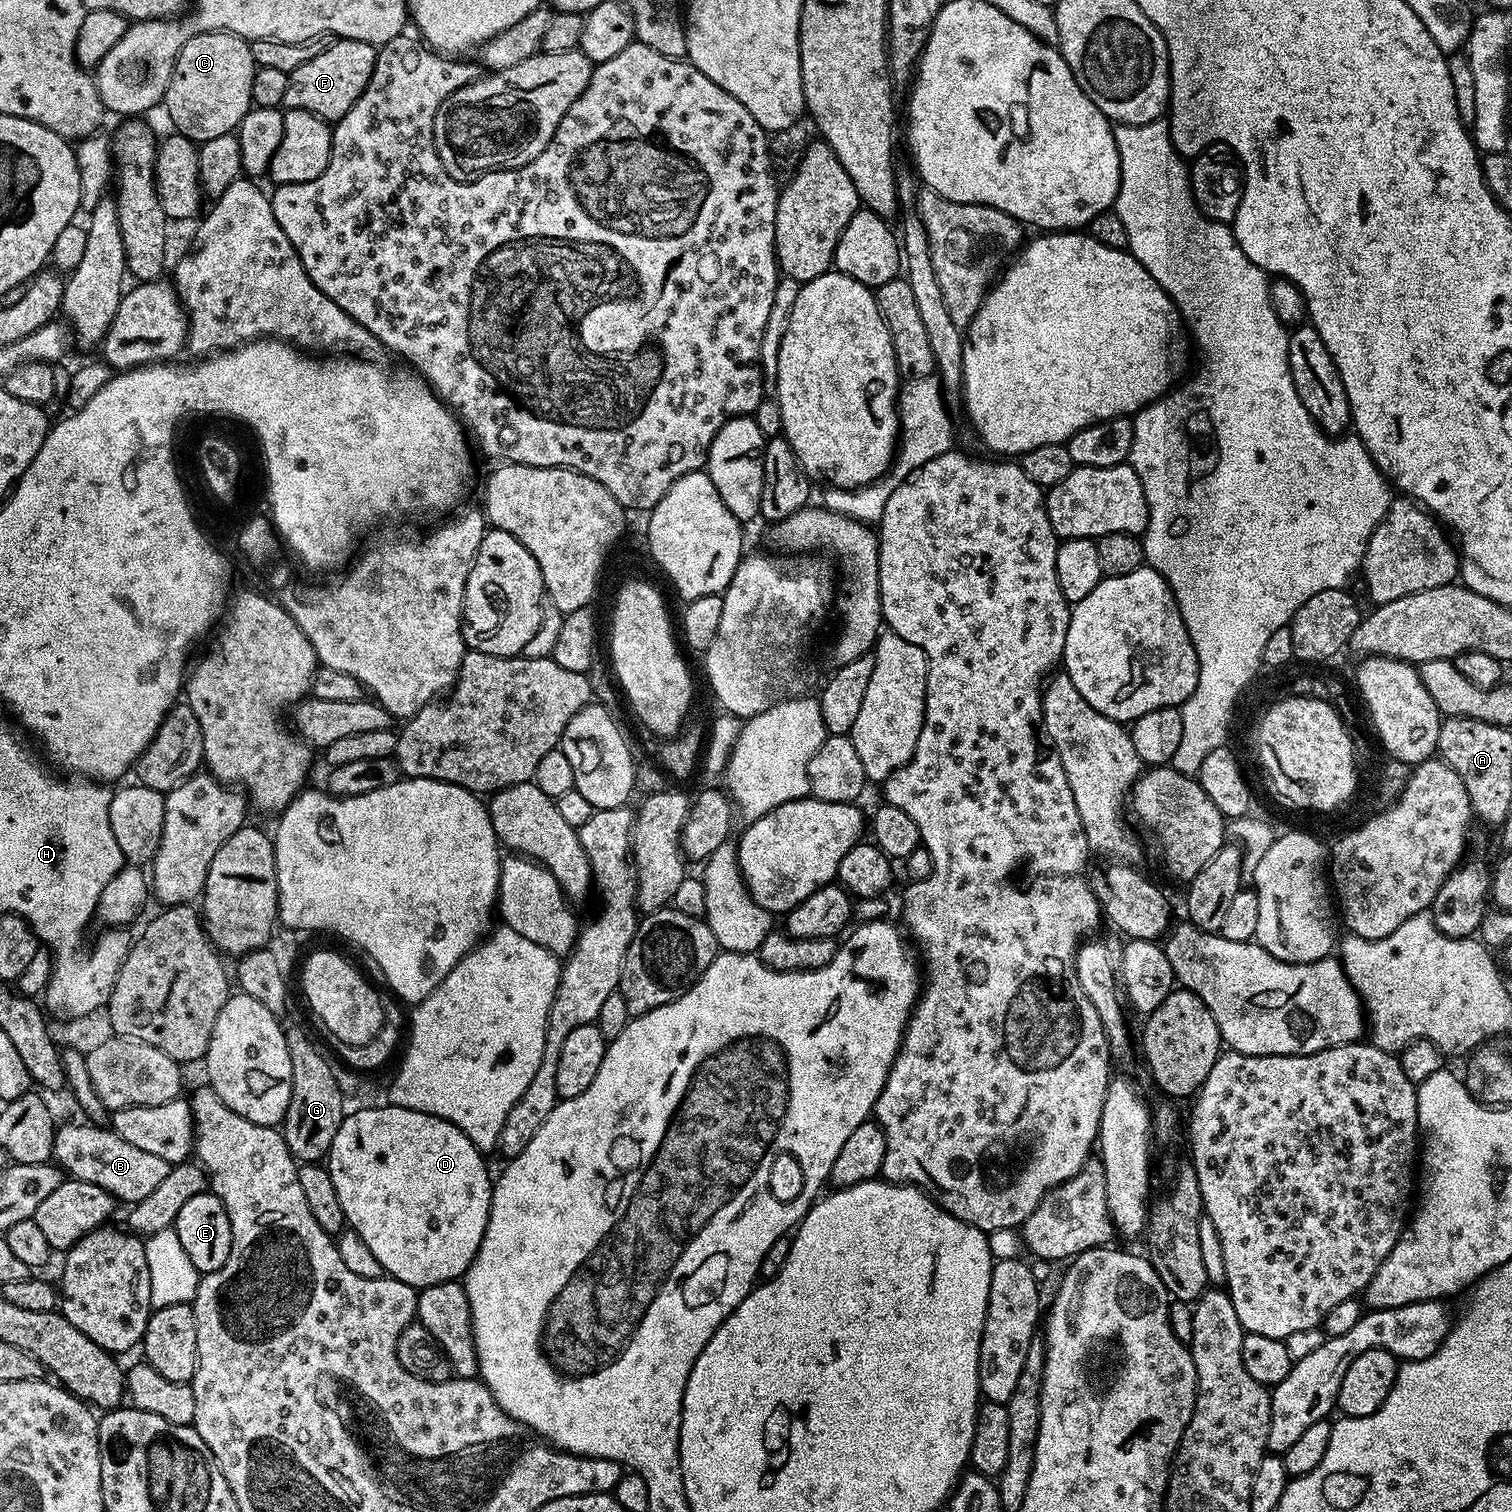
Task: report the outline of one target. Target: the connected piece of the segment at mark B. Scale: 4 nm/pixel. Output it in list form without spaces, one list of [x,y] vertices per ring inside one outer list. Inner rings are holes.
[[[61,1123],[54,1138],[52,1155],[55,1163],[71,1179],[94,1182],[94,1186],[102,1186],[102,1190],[115,1196],[117,1201],[124,1203],[125,1200],[125,1205],[131,1206],[142,1198],[147,1198],[164,1181],[166,1174],[170,1174],[172,1165],[166,1162],[166,1158],[157,1158],[155,1154],[118,1138],[111,1127],[81,1123]]]

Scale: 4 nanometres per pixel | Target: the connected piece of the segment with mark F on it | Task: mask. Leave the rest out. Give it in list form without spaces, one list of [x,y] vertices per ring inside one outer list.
[[[336,38],[325,43],[322,54],[314,54],[310,62],[302,62],[298,70],[288,73],[283,107],[310,110],[310,114],[320,116],[329,122],[342,119],[350,110],[350,106],[358,102],[362,90],[366,90],[370,74],[374,74],[376,49],[377,45],[367,44],[361,40]]]

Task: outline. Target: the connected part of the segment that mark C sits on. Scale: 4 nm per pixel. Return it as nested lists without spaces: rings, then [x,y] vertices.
[[[203,32],[190,38],[190,42],[182,46],[174,62],[174,74],[170,74],[170,86],[166,86],[162,101],[162,108],[168,111],[168,116],[176,127],[173,129],[193,142],[222,138],[222,134],[227,132],[235,133],[248,109],[253,107],[252,83],[256,69],[252,45],[241,36],[235,36],[232,32]]]

